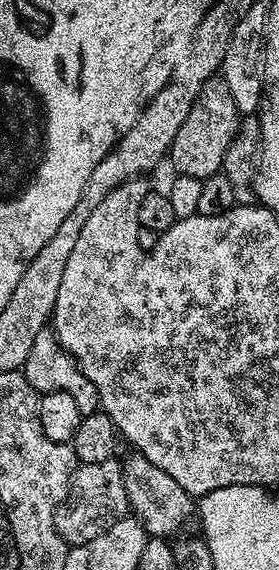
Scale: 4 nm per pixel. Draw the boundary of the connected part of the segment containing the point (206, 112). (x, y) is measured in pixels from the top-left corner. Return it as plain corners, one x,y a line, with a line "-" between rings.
218,74
203,82
195,98
195,106
191,106
183,126
179,126
179,134
175,134
175,142
168,150
171,160
173,156
176,171
183,176
194,176
199,181
221,171
227,146
231,146
231,138
235,138
241,118
242,113
238,112
235,106
235,98
231,98
231,89
224,76

